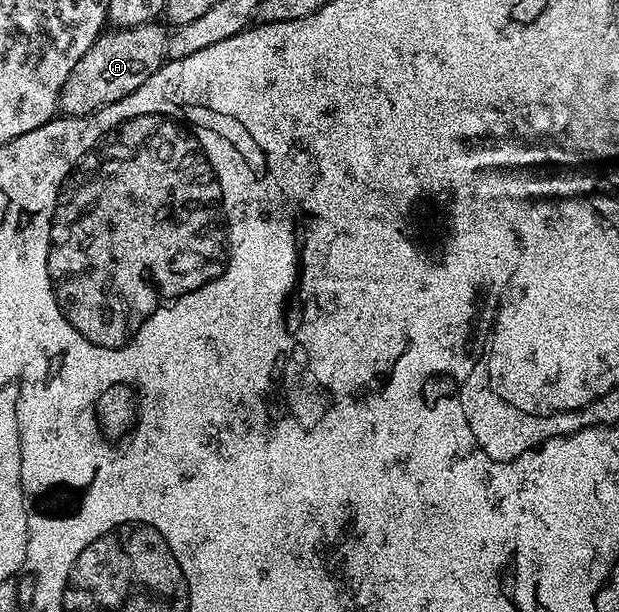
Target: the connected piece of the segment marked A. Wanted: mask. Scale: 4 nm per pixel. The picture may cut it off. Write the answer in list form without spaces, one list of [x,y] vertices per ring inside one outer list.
[[[154,21],[102,33],[95,45],[91,45],[91,49],[79,57],[75,69],[71,69],[71,77],[67,77],[61,90],[60,114],[65,117],[93,115],[107,105],[115,105],[115,101],[123,101],[123,97],[135,93],[135,89],[139,89],[139,85],[143,85],[143,81],[147,81],[147,77],[155,74],[166,62],[169,35],[159,24]]]

